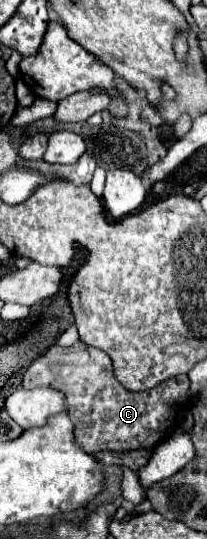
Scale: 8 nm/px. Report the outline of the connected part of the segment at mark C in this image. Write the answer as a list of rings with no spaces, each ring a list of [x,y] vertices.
[[[76,342],[74,346],[50,346],[46,354],[36,358],[22,378],[24,388],[52,386],[62,390],[68,400],[68,412],[74,422],[74,438],[76,444],[88,454],[100,450],[152,450],[170,428],[184,414],[186,392],[190,380],[186,374],[170,378],[168,382],[160,382],[160,386],[148,392],[130,392],[116,382],[112,360],[98,348],[92,348],[84,342]]]

